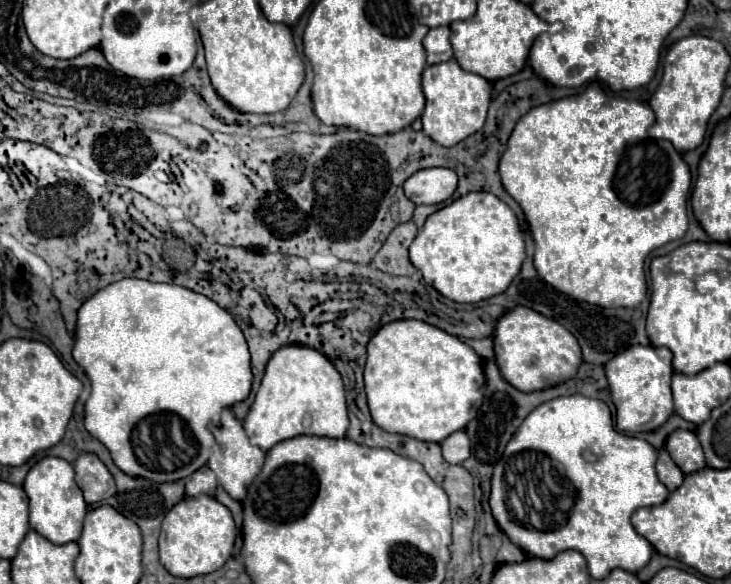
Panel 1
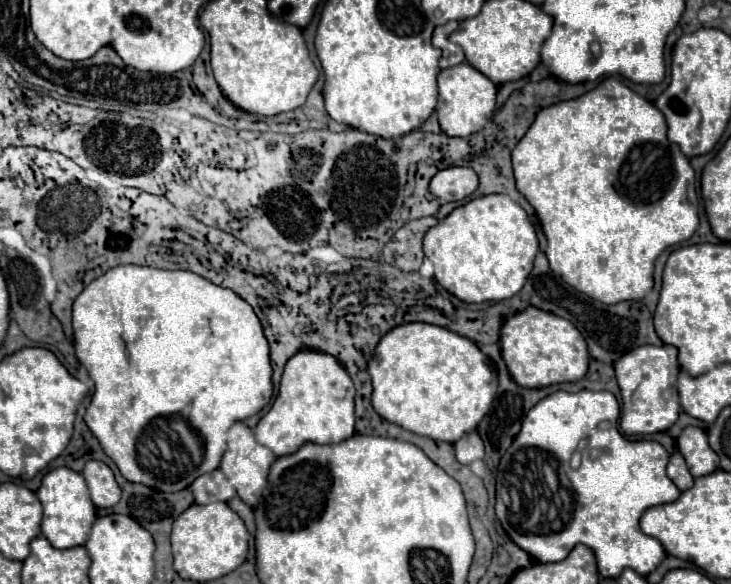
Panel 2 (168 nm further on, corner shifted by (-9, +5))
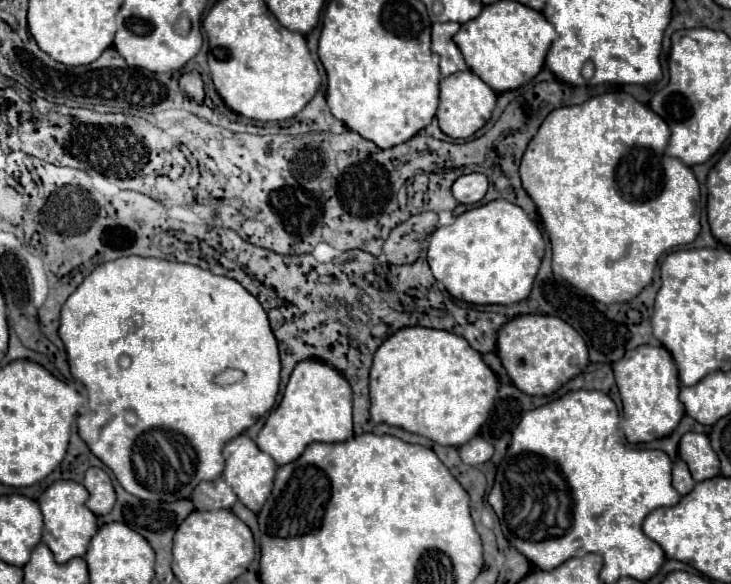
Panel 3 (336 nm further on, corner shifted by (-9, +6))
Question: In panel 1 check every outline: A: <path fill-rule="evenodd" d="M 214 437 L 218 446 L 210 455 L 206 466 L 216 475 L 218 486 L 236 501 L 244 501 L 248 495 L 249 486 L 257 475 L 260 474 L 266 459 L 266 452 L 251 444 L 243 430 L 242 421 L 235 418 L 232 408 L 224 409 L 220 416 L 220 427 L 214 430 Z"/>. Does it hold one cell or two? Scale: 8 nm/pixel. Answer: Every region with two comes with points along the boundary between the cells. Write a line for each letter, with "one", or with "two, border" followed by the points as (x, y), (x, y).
A: one

